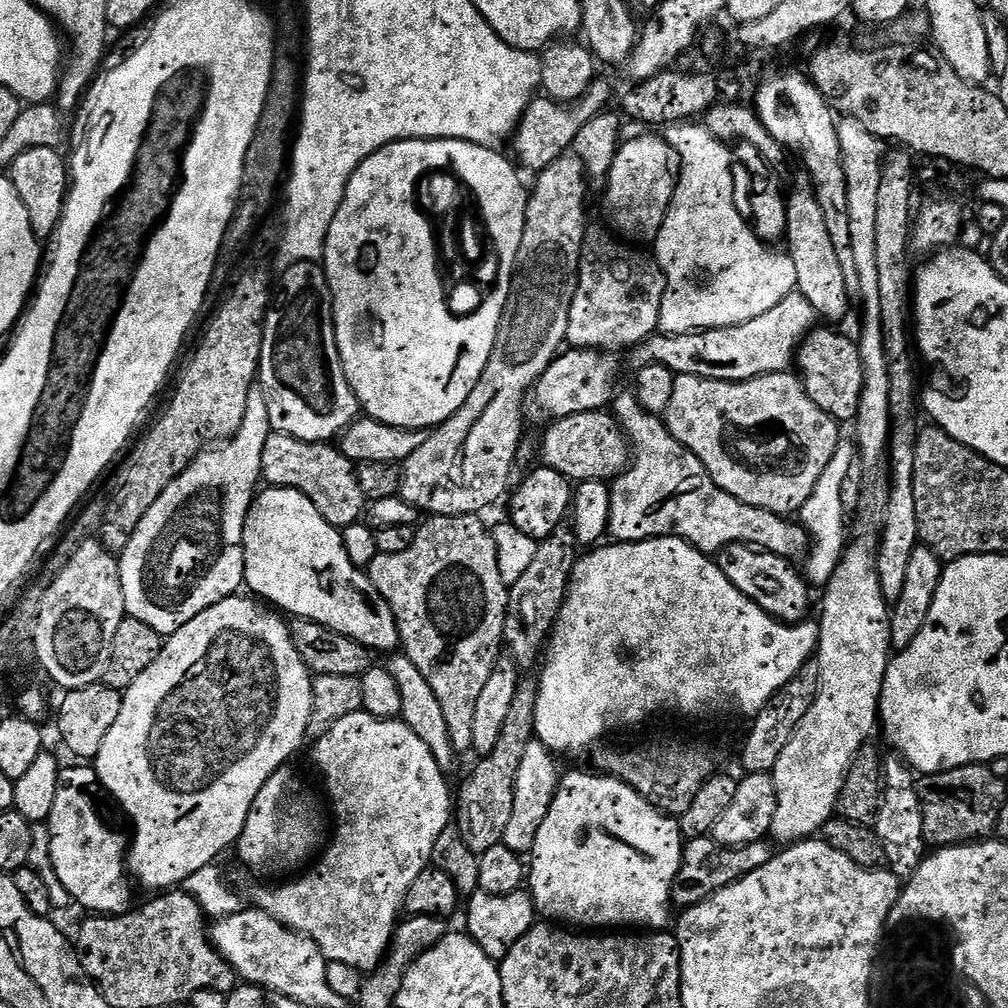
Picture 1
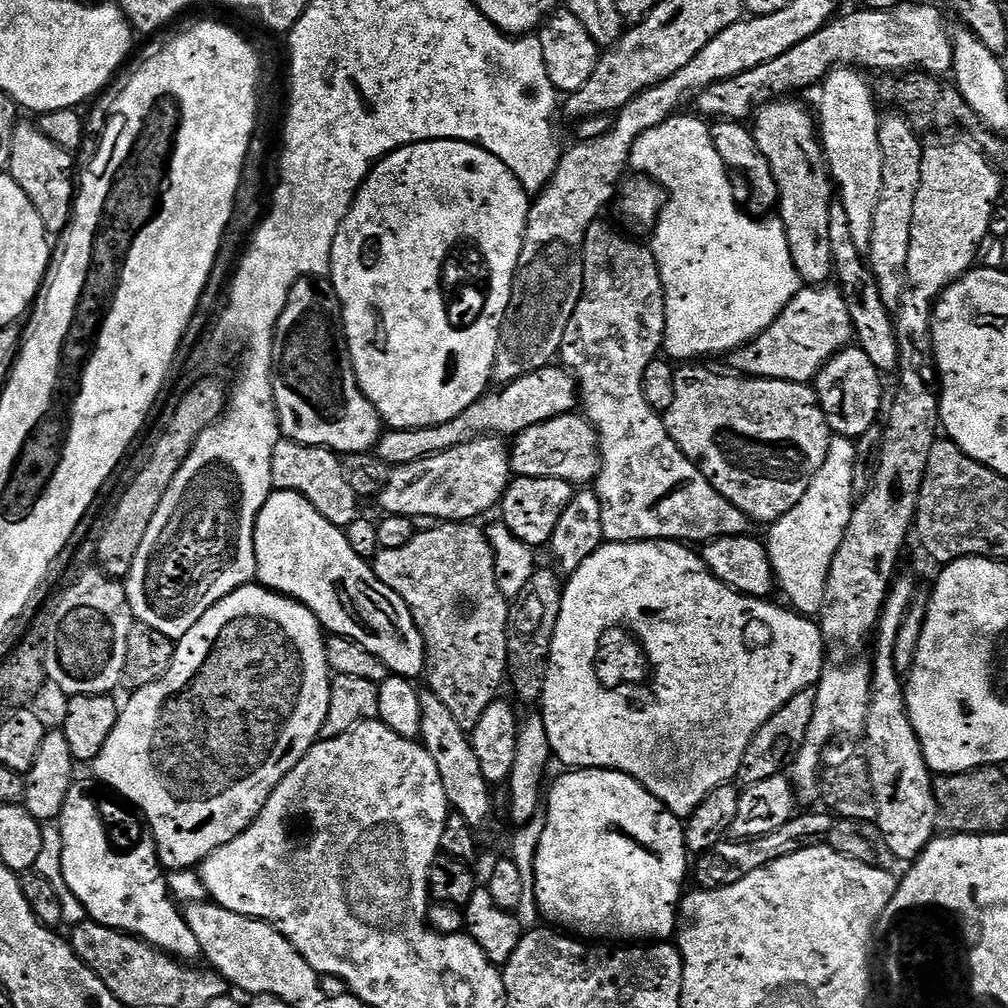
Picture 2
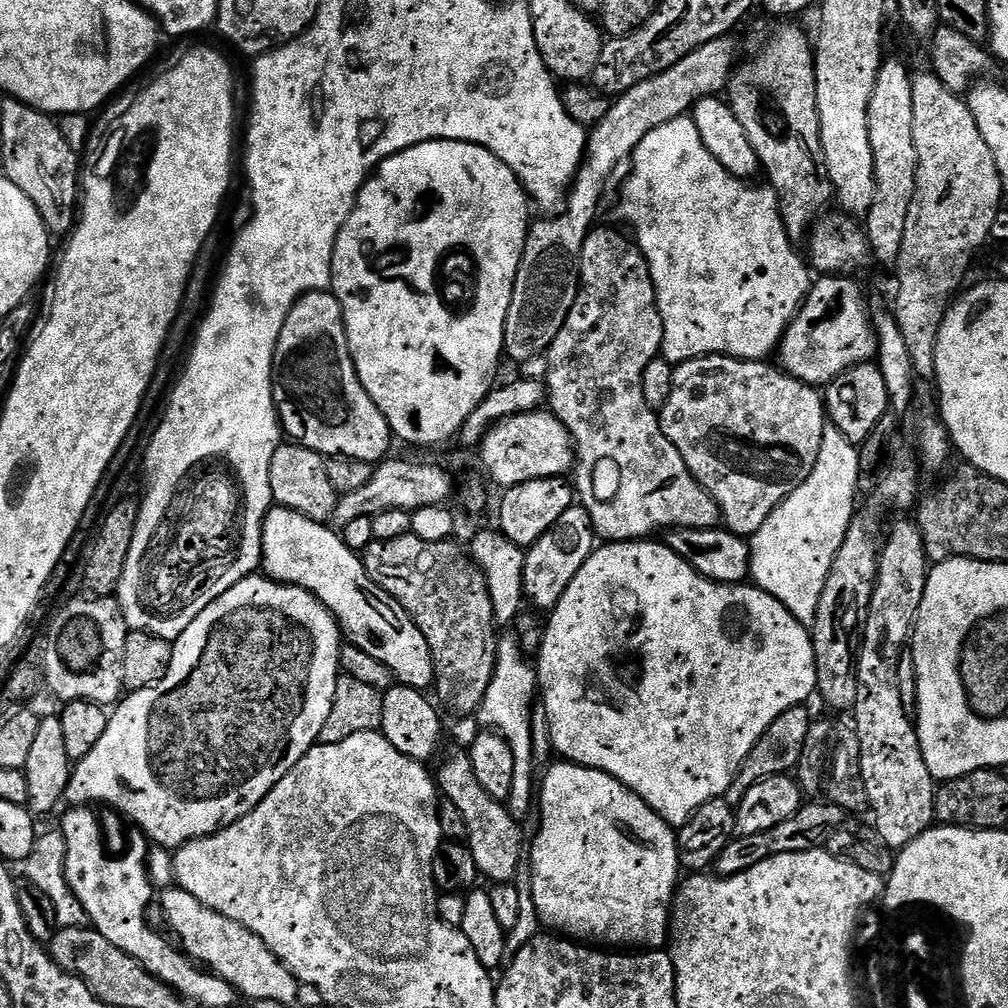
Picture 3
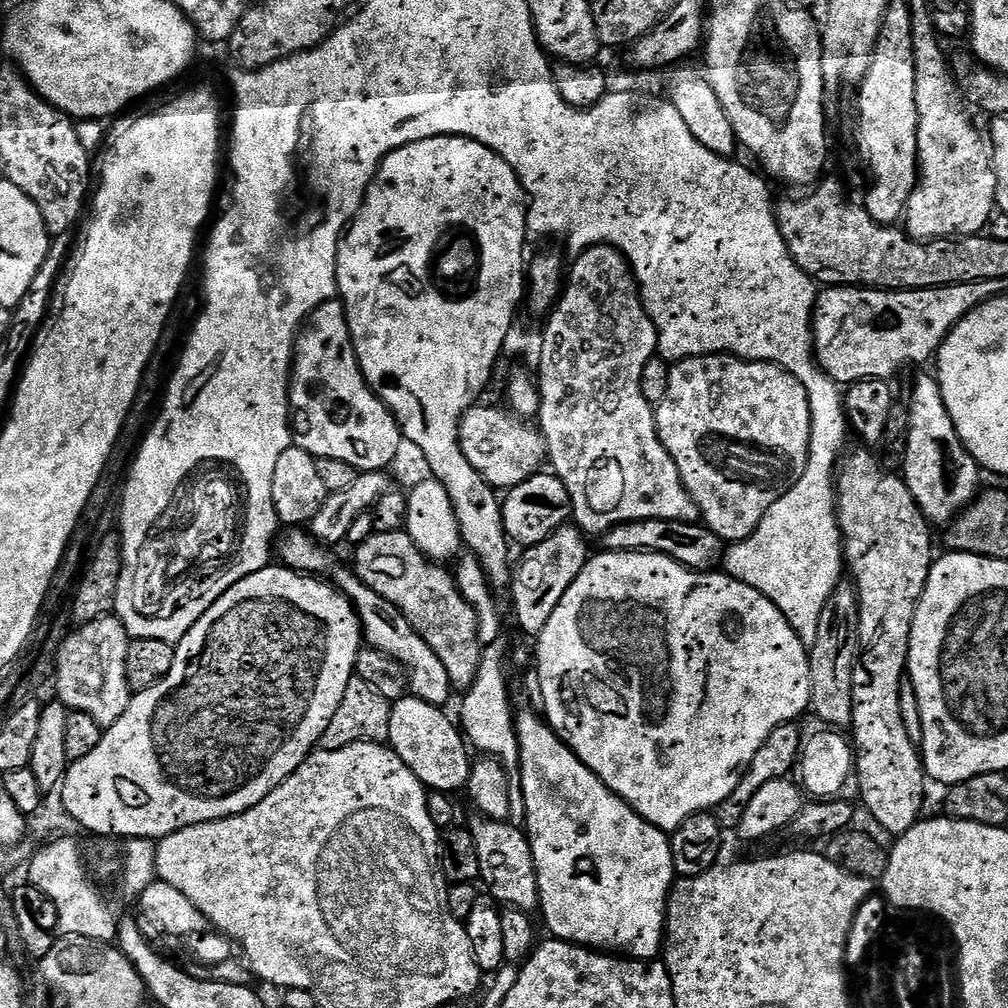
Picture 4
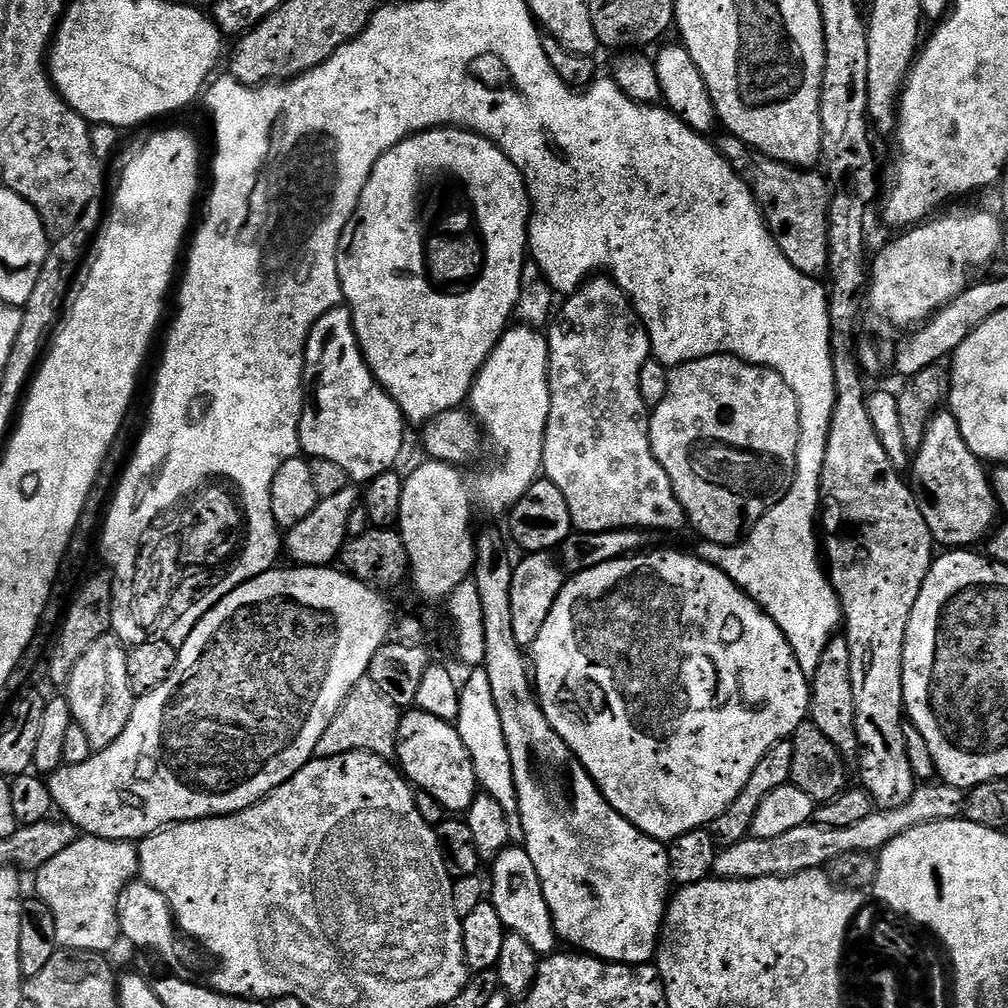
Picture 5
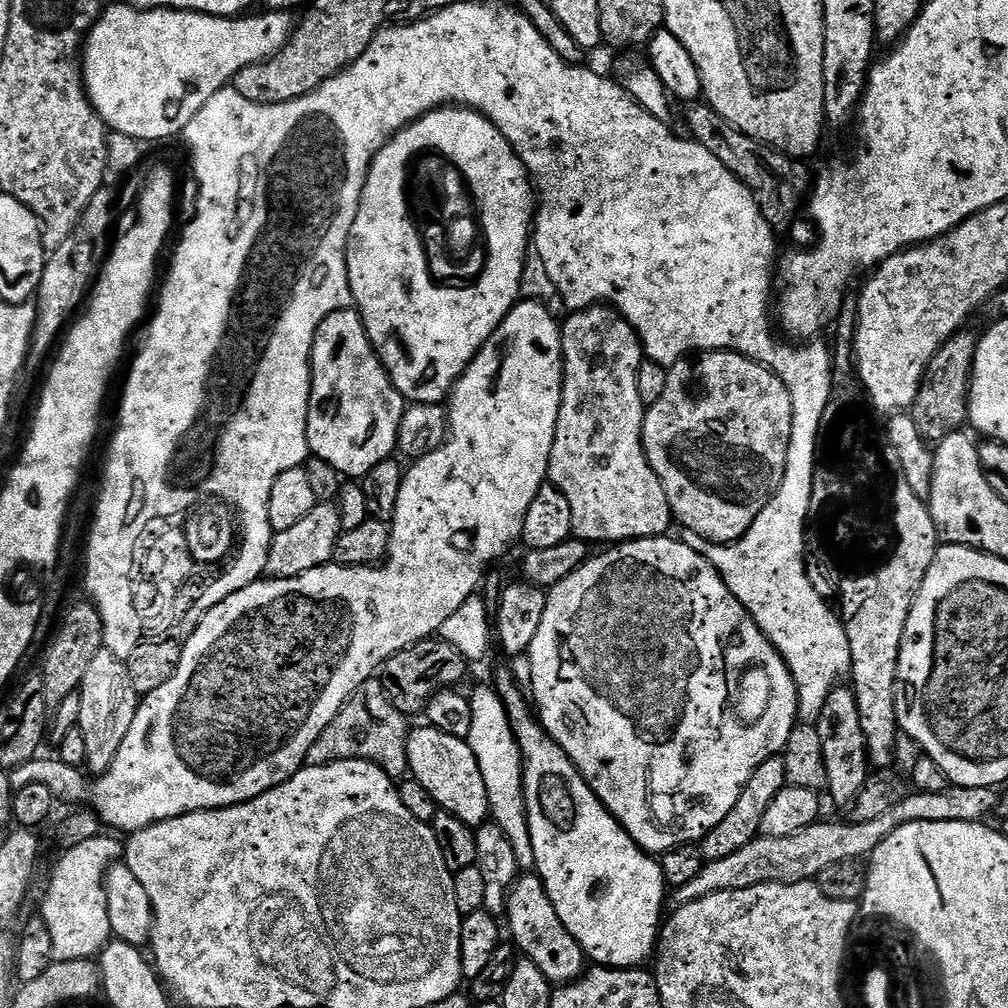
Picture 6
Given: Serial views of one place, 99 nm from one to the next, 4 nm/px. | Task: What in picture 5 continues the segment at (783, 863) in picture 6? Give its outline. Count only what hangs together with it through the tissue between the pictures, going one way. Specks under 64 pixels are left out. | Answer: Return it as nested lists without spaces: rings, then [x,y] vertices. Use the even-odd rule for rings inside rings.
[[[924,782],[910,794],[910,799],[902,806],[873,810],[866,818],[850,826],[826,826],[809,822],[798,826],[798,830],[789,830],[779,838],[754,838],[737,844],[721,847],[716,854],[712,867],[713,873],[722,880],[753,880],[771,876],[793,876],[811,868],[823,869],[838,854],[851,852],[879,853],[894,838],[934,822],[946,822],[957,819],[964,811],[965,789],[955,788],[943,782]]]

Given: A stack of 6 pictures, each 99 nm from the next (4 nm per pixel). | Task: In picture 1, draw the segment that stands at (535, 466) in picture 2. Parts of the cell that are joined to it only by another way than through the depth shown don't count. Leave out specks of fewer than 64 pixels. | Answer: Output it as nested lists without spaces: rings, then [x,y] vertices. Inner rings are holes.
[[[607,411],[574,414],[547,425],[548,433],[540,444],[543,467],[558,470],[567,480],[602,480],[611,482],[630,464],[630,445],[624,429]]]

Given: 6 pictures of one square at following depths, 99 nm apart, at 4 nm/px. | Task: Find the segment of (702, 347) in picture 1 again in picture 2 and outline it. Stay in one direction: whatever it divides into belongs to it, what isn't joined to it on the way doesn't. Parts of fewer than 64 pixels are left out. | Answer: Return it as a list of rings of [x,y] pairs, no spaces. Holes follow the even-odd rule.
[[[804,286],[800,293],[774,318],[774,322],[762,334],[758,334],[748,344],[743,344],[731,353],[731,371],[744,378],[757,380],[785,380],[795,384],[811,385],[816,375],[824,368],[824,363],[842,348],[853,343],[854,333],[850,322],[850,310],[846,310],[844,296],[836,286]]]

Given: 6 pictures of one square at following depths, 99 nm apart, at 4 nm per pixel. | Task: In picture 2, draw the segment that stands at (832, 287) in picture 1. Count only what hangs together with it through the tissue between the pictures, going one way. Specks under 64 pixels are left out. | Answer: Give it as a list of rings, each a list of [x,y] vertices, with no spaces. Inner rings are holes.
[[[781,98],[764,105],[754,116],[754,135],[758,142],[758,150],[762,150],[762,154],[766,158],[766,162],[770,162],[770,170],[774,174],[774,182],[778,182],[778,194],[780,195],[780,203],[778,205],[778,219],[784,223],[784,233],[786,234],[786,242],[790,246],[790,258],[794,262],[794,266],[798,270],[801,281],[808,286],[824,286],[833,279],[832,271],[832,251],[830,250],[830,210],[834,203],[834,185],[828,170],[828,162],[824,159],[824,150],[820,143],[817,125],[808,117],[808,112],[800,104],[795,104],[795,99]]]

